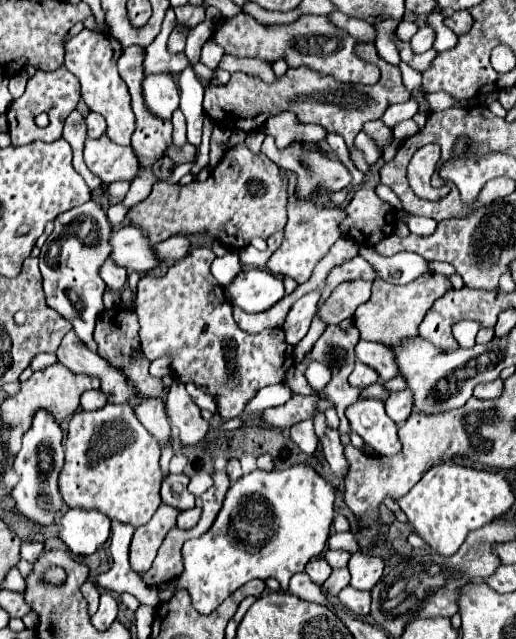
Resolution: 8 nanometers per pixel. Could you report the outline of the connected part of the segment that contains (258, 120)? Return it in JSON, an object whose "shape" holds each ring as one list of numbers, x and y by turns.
{"shape":[[360,43,356,47,358,55,370,59,380,67,380,81,376,85,350,85,340,83,330,75,322,75,308,67,290,67,282,77,276,77,274,83,264,83,258,77,246,73,234,73,226,85,210,83,204,93,204,113,220,127,230,131,260,131,266,119,280,115,284,111,296,113,300,123,316,123,324,127,328,133,338,133,344,137,346,145,354,145,354,137,360,133,362,125,372,119,380,119,384,111,394,105,410,99,402,83,400,69,378,59,372,43]]}

